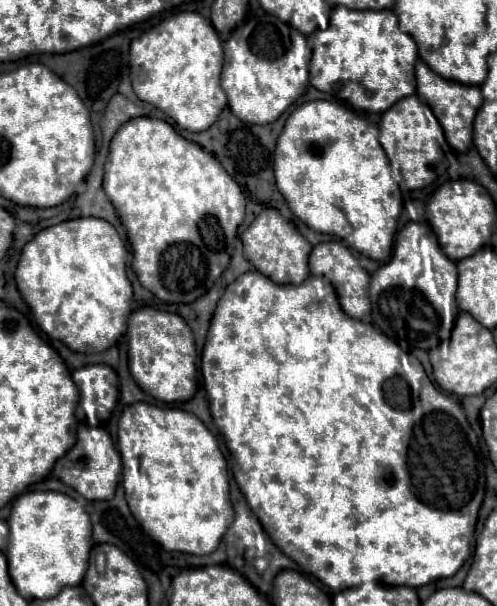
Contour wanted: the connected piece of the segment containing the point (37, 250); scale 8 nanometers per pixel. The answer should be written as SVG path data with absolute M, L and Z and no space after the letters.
M74 218L40 230L24 248L16 268L16 286L34 314L38 328L74 352L104 352L124 332L132 302L132 284L126 276L124 242L116 228L102 218Z

